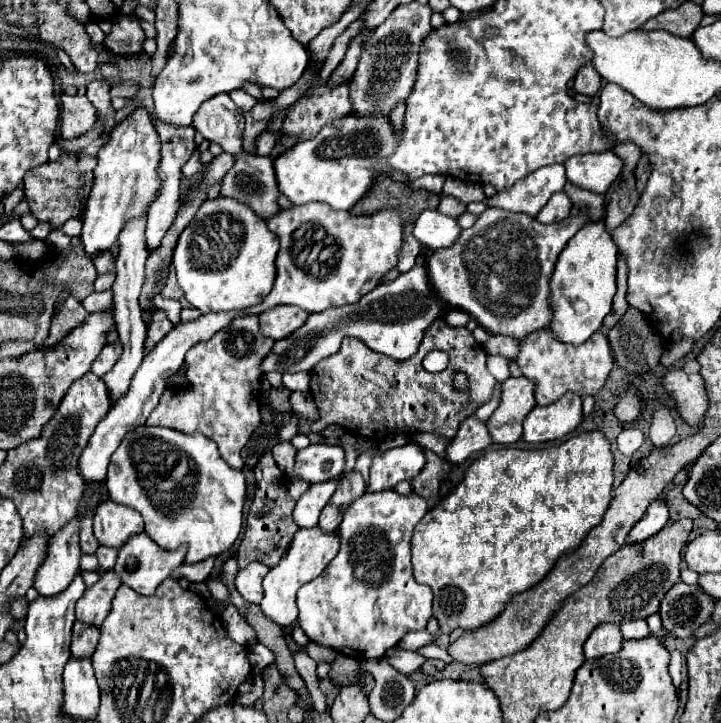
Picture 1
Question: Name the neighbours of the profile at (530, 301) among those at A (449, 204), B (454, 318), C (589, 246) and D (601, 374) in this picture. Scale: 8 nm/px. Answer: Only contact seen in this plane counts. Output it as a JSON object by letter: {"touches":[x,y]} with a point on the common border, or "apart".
{"A":{"touches":[445,215]},"B":{"touches":[460,309]},"C":{"touches":[553,271]},"D":{"touches":[532,332]}}

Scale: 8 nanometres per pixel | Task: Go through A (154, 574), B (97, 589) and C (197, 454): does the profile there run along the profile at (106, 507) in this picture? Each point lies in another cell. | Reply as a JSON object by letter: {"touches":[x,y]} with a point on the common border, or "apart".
{"A":{"touches":[130,537]},"B":"apart","C":{"touches":[129,507]}}

